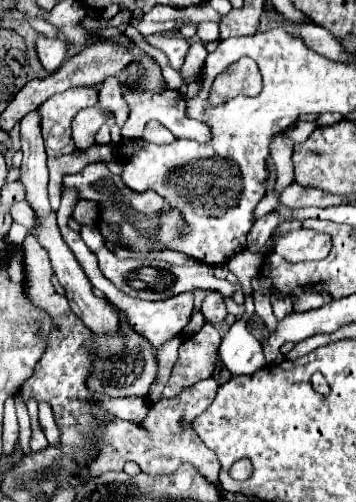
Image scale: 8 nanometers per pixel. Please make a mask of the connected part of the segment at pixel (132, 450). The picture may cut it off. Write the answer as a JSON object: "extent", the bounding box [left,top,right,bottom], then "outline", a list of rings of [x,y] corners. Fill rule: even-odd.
{"extent":[88,377,220,483],"outline":[[[214,377],[204,379],[190,389],[184,389],[178,397],[172,399],[160,399],[158,403],[148,407],[148,413],[142,421],[124,421],[124,419],[110,419],[104,427],[104,431],[98,437],[100,453],[88,463],[94,477],[100,477],[106,471],[122,471],[124,463],[134,461],[140,465],[140,469],[148,475],[166,475],[178,469],[182,463],[194,465],[200,473],[204,473],[206,479],[212,483],[218,481],[220,473],[220,461],[216,461],[216,455],[196,437],[194,429],[190,427],[192,419],[196,419],[216,397],[218,383]]]}

